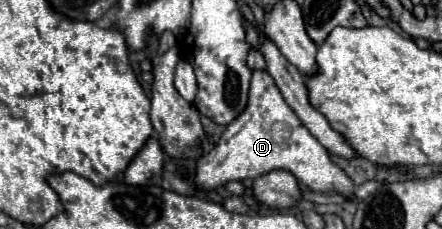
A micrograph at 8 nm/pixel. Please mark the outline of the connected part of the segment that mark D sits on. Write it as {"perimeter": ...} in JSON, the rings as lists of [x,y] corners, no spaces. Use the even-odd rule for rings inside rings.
{"perimeter":[[[253,70],[249,100],[245,110],[225,128],[215,148],[197,162],[197,186],[201,190],[215,190],[231,180],[257,178],[271,170],[289,170],[297,180],[307,184],[313,192],[335,190],[349,202],[355,202],[353,180],[329,158],[327,150],[301,124],[297,114],[283,100],[275,80],[267,70]]]}

